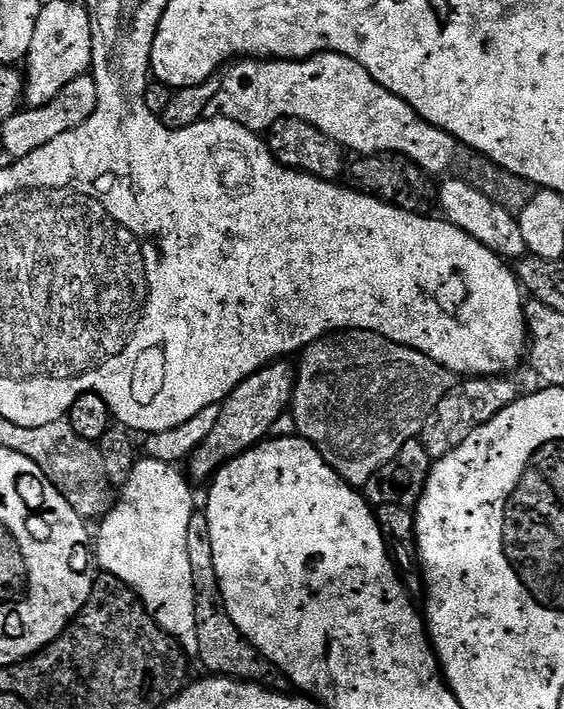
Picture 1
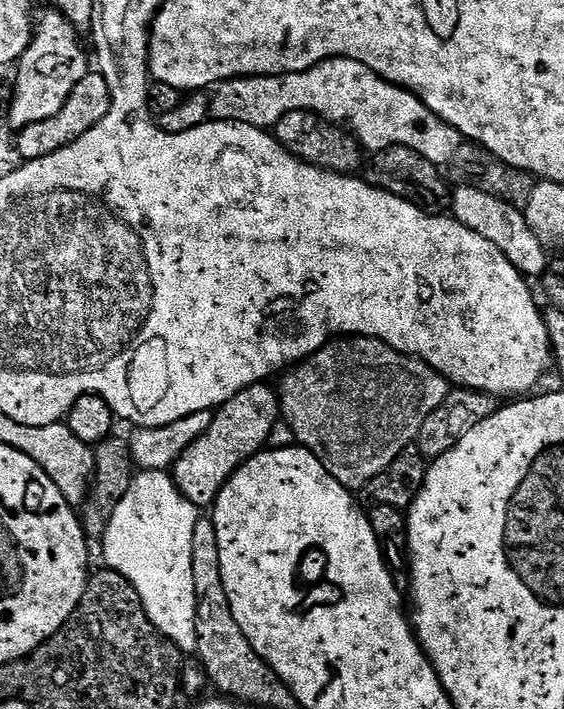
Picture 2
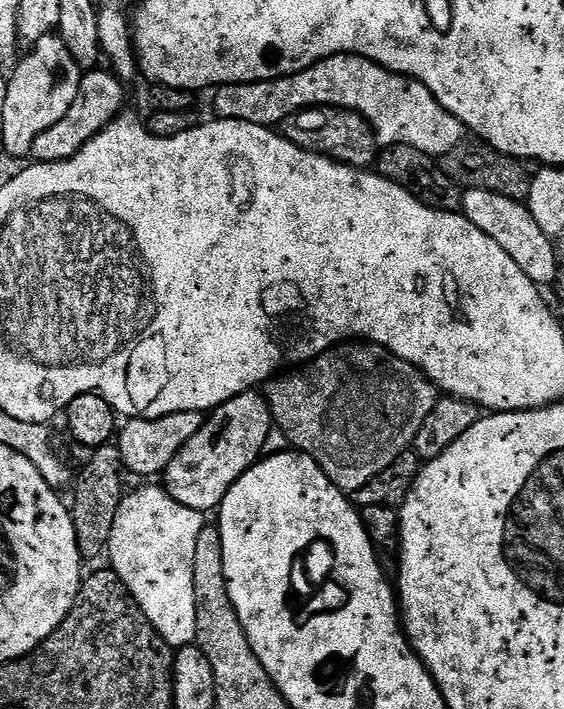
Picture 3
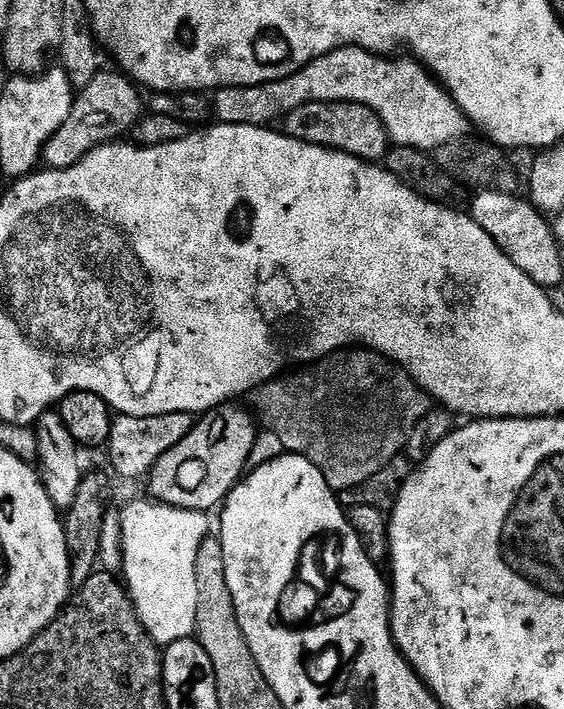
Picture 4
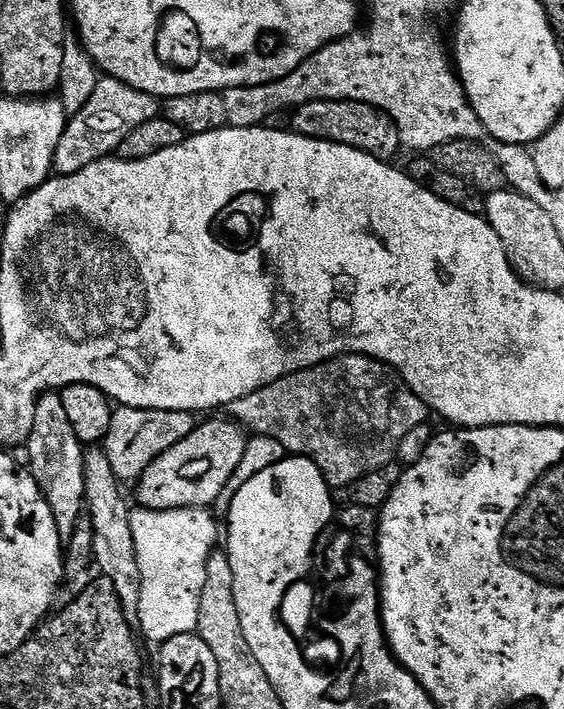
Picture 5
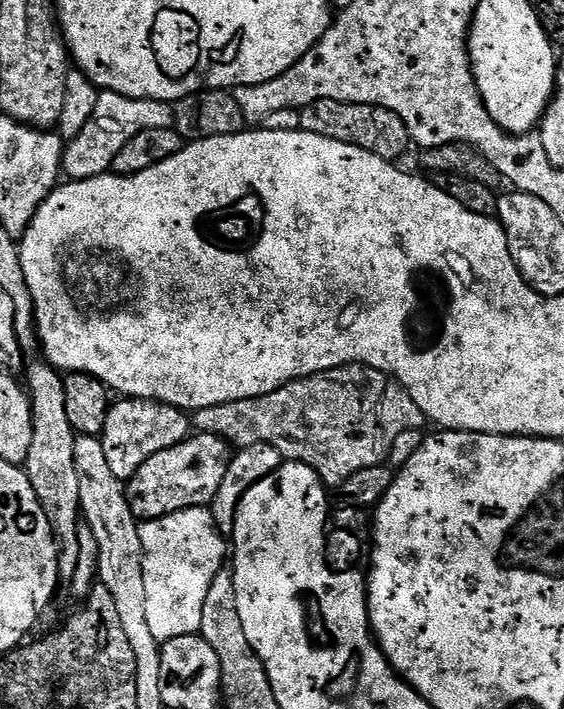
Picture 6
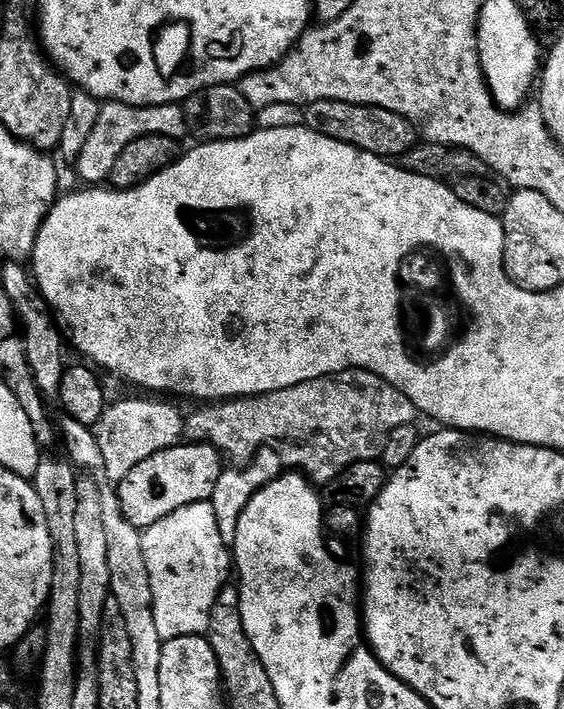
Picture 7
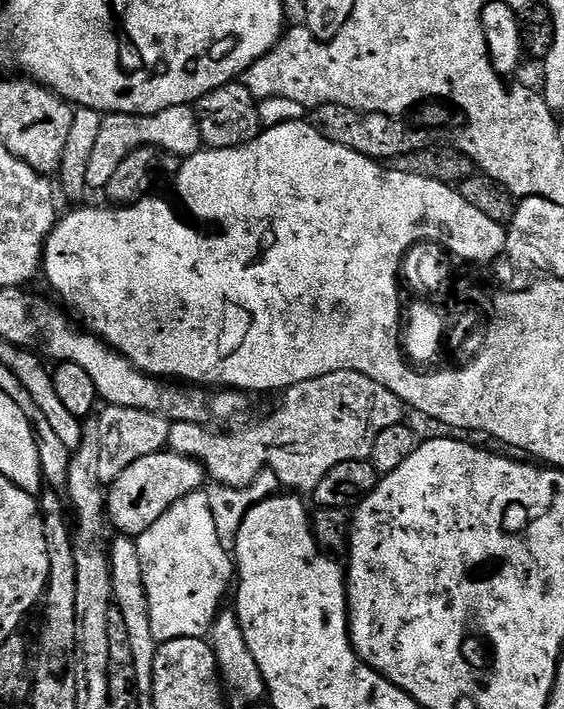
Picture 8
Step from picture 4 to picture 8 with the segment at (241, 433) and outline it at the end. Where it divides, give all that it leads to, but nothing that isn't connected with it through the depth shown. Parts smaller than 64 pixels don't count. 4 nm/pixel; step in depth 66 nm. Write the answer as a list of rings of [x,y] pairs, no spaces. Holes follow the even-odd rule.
[[[171,450],[143,456],[119,471],[120,477],[106,492],[106,516],[119,535],[133,538],[150,530],[150,526],[154,526],[154,522],[158,522],[158,518],[162,518],[162,514],[174,506],[174,502],[191,492],[201,491],[206,481],[206,473],[200,463]]]

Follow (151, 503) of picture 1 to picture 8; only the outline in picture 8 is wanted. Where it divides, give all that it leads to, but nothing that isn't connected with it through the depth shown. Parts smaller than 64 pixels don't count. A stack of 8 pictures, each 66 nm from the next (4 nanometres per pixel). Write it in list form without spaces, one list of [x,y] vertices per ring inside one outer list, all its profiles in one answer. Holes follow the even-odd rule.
[[[201,490],[183,496],[150,530],[135,537],[138,558],[142,562],[144,579],[142,587],[148,595],[146,611],[152,623],[152,633],[157,642],[172,639],[198,639],[207,637],[212,631],[212,623],[217,612],[221,611],[224,595],[228,592],[228,583],[234,580],[234,560],[222,546],[214,522],[208,492]]]

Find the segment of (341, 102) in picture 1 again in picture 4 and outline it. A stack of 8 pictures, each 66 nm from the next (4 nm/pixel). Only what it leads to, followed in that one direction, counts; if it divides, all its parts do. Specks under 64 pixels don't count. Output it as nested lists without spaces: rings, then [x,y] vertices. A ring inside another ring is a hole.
[[[336,48],[330,54],[326,54],[322,58],[318,58],[314,62],[310,62],[302,70],[298,70],[293,76],[287,76],[281,80],[275,80],[269,84],[259,84],[258,86],[250,86],[249,88],[222,88],[219,89],[211,97],[210,108],[214,113],[215,119],[222,124],[259,124],[261,126],[271,125],[273,122],[271,120],[279,121],[281,118],[286,117],[290,114],[290,110],[298,110],[298,106],[303,104],[309,104],[310,102],[318,102],[319,100],[325,100],[331,104],[335,100],[341,100],[342,102],[354,102],[355,104],[365,104],[370,106],[370,110],[374,110],[382,118],[382,122],[386,126],[388,131],[388,139],[393,145],[402,148],[414,148],[425,154],[431,153],[437,148],[446,146],[451,142],[451,140],[463,140],[469,135],[470,125],[468,119],[464,116],[464,111],[457,106],[454,101],[452,101],[452,96],[449,94],[447,89],[444,88],[443,83],[431,71],[424,67],[419,60],[415,58],[404,58],[408,60],[396,60],[400,58],[389,58],[386,56],[378,56],[375,52],[367,52],[361,48]]]

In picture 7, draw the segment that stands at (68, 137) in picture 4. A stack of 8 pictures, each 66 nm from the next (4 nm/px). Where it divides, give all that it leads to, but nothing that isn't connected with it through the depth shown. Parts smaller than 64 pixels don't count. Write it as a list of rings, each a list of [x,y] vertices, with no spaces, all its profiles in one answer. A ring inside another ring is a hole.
[[[101,103],[98,123],[90,134],[82,154],[74,162],[76,172],[88,186],[100,186],[111,177],[114,162],[122,155],[122,150],[134,142],[134,138],[142,138],[150,134],[162,134],[166,138],[183,141],[184,135],[189,135],[188,119],[183,107],[179,104],[163,104],[162,106],[126,106],[125,104]]]

